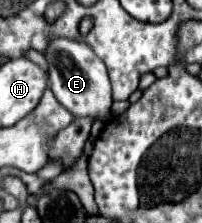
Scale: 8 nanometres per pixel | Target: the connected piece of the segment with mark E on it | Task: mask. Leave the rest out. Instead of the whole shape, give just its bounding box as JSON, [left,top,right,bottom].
[47,40,111,122]

